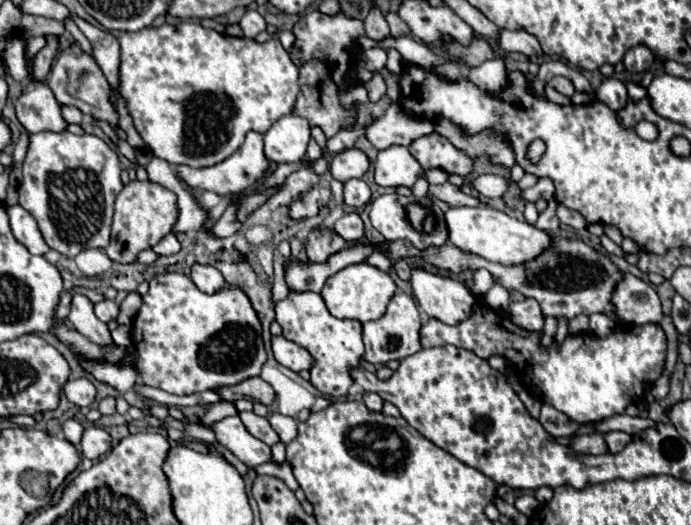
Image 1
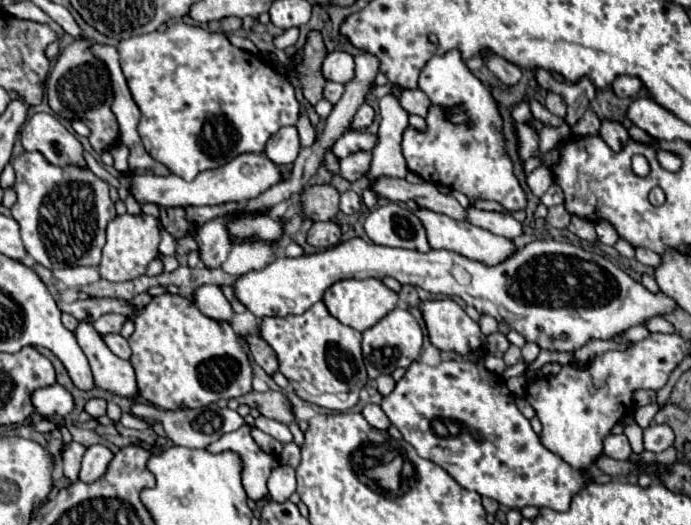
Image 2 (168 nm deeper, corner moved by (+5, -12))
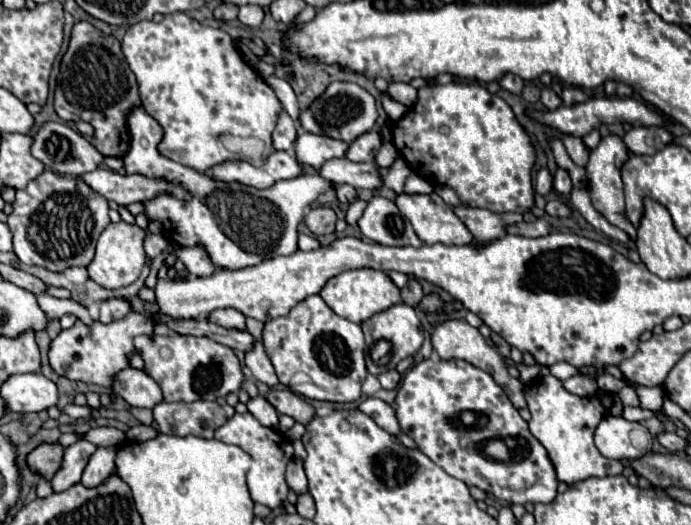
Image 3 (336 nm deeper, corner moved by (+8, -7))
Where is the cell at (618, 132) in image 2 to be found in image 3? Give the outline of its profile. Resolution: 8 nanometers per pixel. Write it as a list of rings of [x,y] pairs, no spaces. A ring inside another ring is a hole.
[[[608,135],[600,141],[600,145],[590,153],[590,161],[586,165],[586,173],[588,173],[588,193],[592,199],[594,209],[606,217],[612,225],[620,227],[622,231],[626,231],[632,239],[636,239],[636,229],[634,225],[628,221],[626,213],[624,213],[624,185],[622,185],[622,165],[628,159],[628,149],[622,143],[620,137],[616,135]]]

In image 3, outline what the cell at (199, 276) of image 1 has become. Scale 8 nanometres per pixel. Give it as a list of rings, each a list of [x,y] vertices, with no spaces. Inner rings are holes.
[[[214,311],[210,315],[210,321],[224,327],[224,329],[246,329],[246,317],[240,311]]]

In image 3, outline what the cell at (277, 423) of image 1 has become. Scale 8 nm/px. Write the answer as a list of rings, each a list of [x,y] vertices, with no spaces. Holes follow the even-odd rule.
[[[258,395],[254,399],[250,399],[248,403],[248,411],[266,427],[272,427],[272,429],[278,429],[278,411],[266,401],[264,395]]]

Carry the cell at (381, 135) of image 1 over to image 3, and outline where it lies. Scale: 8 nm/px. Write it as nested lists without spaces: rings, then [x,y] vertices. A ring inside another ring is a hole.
[[[300,131],[294,143],[296,159],[302,165],[310,165],[314,169],[320,167],[320,163],[346,155],[348,143],[336,143],[336,139],[328,139],[324,135],[308,135],[308,131]]]

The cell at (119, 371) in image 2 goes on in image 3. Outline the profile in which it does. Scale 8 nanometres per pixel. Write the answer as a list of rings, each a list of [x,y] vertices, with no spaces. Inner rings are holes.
[[[124,369],[114,377],[114,391],[132,407],[152,409],[162,401],[162,391],[158,383],[144,371]]]

